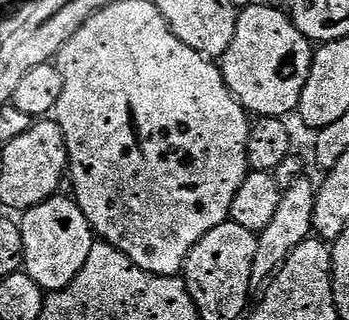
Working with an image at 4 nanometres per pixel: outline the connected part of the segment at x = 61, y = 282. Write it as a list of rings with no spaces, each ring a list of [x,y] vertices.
[[[56,194],[48,201],[40,201],[40,205],[21,212],[18,223],[24,237],[22,266],[26,275],[47,293],[64,289],[76,281],[76,273],[84,269],[84,261],[88,261],[88,253],[92,253],[92,245],[96,241],[94,231],[88,225],[88,217],[84,217],[73,198],[66,196],[65,199],[64,195]]]

